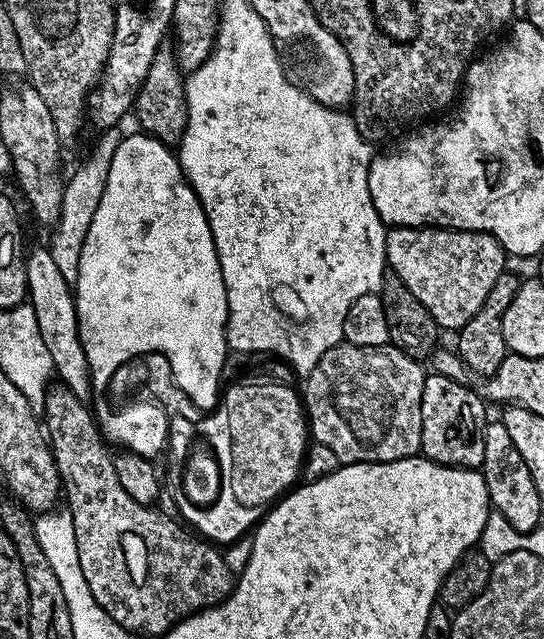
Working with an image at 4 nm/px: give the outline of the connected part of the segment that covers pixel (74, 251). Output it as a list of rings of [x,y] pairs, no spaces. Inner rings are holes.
[[[118,128],[102,130],[98,134],[99,143],[87,161],[70,178],[66,178],[61,199],[61,215],[50,230],[49,248],[61,275],[69,282],[75,282],[77,271],[81,267],[81,247],[85,247],[85,235],[89,235],[89,226],[93,224],[93,215],[97,215],[97,203],[101,203],[101,195],[105,191],[105,183],[109,175],[109,163],[113,163],[113,151],[117,151],[121,140]]]

